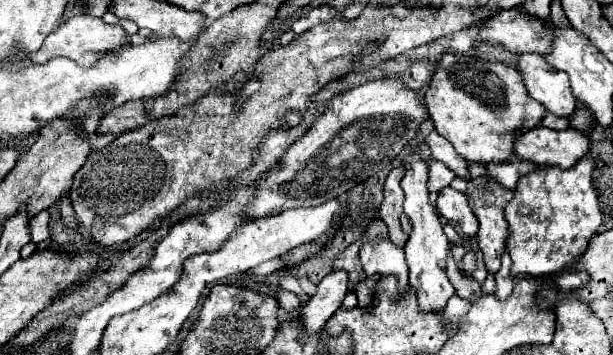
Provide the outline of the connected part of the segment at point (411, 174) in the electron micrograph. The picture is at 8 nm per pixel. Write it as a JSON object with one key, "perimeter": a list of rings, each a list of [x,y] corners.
{"perimeter":[[[418,145],[410,147],[410,153],[404,157],[402,167],[404,167],[402,189],[404,189],[404,195],[406,195],[404,213],[408,215],[408,219],[412,221],[412,227],[414,227],[412,233],[410,233],[410,239],[404,247],[408,269],[410,269],[410,285],[416,287],[416,291],[418,291],[418,301],[420,301],[422,311],[444,309],[448,299],[454,295],[454,287],[450,285],[446,271],[440,267],[440,261],[446,261],[446,257],[450,253],[450,241],[444,233],[444,227],[440,223],[436,209],[428,201],[428,187],[426,187],[426,183],[428,183],[428,163],[420,157]]]}

